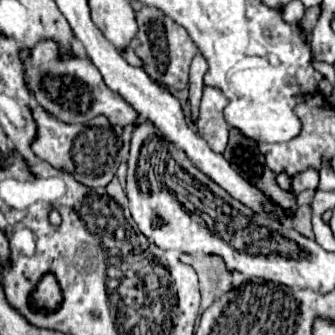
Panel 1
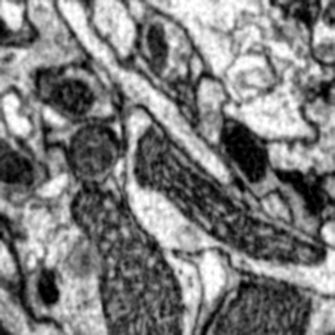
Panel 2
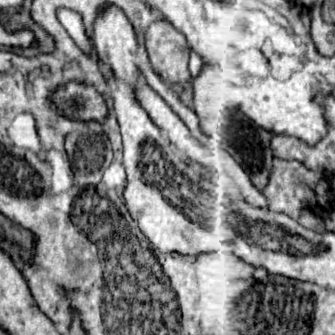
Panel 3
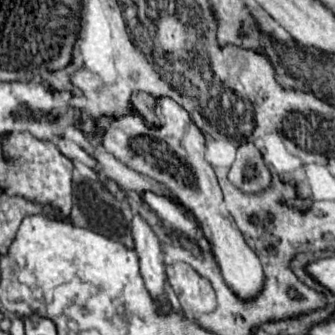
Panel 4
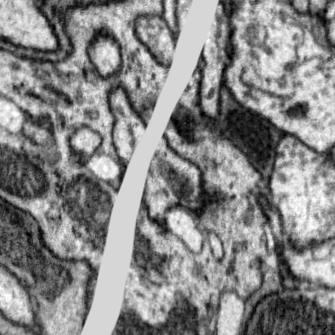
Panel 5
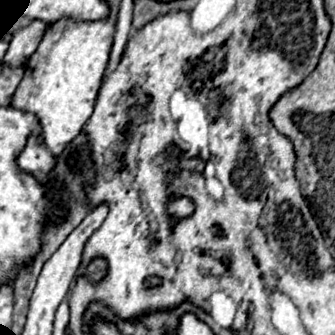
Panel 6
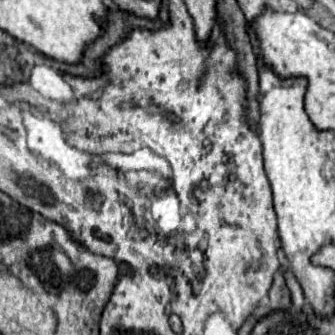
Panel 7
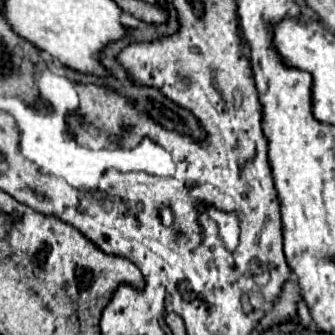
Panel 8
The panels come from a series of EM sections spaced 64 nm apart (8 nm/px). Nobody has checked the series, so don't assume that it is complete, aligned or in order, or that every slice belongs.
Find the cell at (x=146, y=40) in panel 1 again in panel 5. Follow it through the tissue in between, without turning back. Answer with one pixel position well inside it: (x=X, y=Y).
(x=153, y=32)

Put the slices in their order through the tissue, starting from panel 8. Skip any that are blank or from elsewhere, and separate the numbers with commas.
8, 7, 6, 5, 4, 3, 2, 1

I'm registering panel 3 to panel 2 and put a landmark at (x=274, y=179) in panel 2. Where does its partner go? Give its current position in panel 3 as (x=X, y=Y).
(x=275, y=174)

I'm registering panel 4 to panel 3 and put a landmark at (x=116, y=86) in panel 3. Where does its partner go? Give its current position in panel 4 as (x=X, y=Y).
(x=235, y=242)

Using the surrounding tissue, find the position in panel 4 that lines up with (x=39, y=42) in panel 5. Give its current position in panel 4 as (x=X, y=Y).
(x=315, y=263)

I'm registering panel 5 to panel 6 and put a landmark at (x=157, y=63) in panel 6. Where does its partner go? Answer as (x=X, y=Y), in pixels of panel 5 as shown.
(x=244, y=255)

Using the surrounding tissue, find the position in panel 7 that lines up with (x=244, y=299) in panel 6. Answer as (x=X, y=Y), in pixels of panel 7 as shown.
(x=32, y=98)

